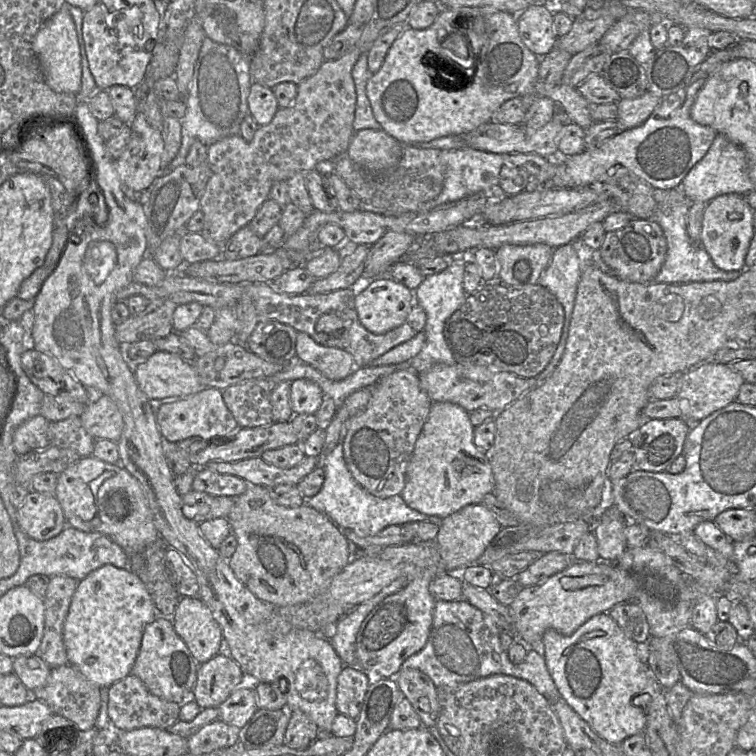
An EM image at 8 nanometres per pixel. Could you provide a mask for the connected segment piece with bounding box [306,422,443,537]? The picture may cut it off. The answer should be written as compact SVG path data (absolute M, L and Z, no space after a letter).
M347 422L342 426L339 441L335 448L321 459L325 480L320 491L306 499L306 503L309 506L325 514L338 527L353 530L361 537L375 535L388 526L401 526L405 523L416 521L427 521L440 526L443 521L442 518L426 515L410 508L403 500L401 494L380 498L362 488L353 478L344 460L343 445L346 434Z

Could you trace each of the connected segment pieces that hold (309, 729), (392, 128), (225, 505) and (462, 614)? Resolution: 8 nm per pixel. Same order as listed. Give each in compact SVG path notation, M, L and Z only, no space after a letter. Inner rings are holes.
M300 710L289 711L289 722L284 736L285 745L303 750L318 737L320 737L320 730L310 717Z
M491 7L441 8L438 17L429 28L416 30L406 27L391 45L380 70L369 78L366 92L373 114L382 129L402 145L467 134L480 125L491 122L499 107L516 97L548 97L563 107L567 121L584 130L589 128L594 123L590 115L591 103L576 88L563 83L556 86L538 84L540 59L522 42L517 15ZM452 32L462 33L468 38L474 59L474 76L471 80L465 72L457 72L456 67L432 52L433 46L438 46L438 39L445 40ZM452 69L455 69L454 81L448 82L448 71Z
M191 490L182 496L182 512L186 518L199 524L219 517L227 518L234 501L232 496L214 496Z
M464 599L436 602L426 645L418 653L407 658L401 668L422 671L431 678L437 688L501 674L528 681L550 704L560 696L543 657L542 644L540 652L529 649L523 662L512 663L500 642L499 627L488 614Z

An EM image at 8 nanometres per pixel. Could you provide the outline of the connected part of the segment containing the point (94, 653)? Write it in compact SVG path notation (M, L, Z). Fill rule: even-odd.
M104 565L78 581L63 627L68 664L98 687L110 687L128 676L146 626L158 617L140 578L129 568Z

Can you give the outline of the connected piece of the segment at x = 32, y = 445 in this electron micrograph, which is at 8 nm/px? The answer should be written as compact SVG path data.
M41 415L29 418L20 424L13 434L13 448L20 456L32 450L43 450L50 446L48 427L50 421Z

